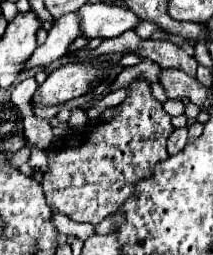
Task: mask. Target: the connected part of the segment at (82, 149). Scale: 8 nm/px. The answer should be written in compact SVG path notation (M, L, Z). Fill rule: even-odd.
M136 79L128 85L128 95L116 107L112 119L84 129L72 129L58 141L56 153L48 157L48 171L42 175L42 189L52 211L58 211L72 221L98 225L110 213L116 213L122 203L134 193L138 181L148 179L154 167L168 157L166 141L174 131L170 115L162 103L152 97L150 83ZM72 133L78 133L80 143L74 145Z

